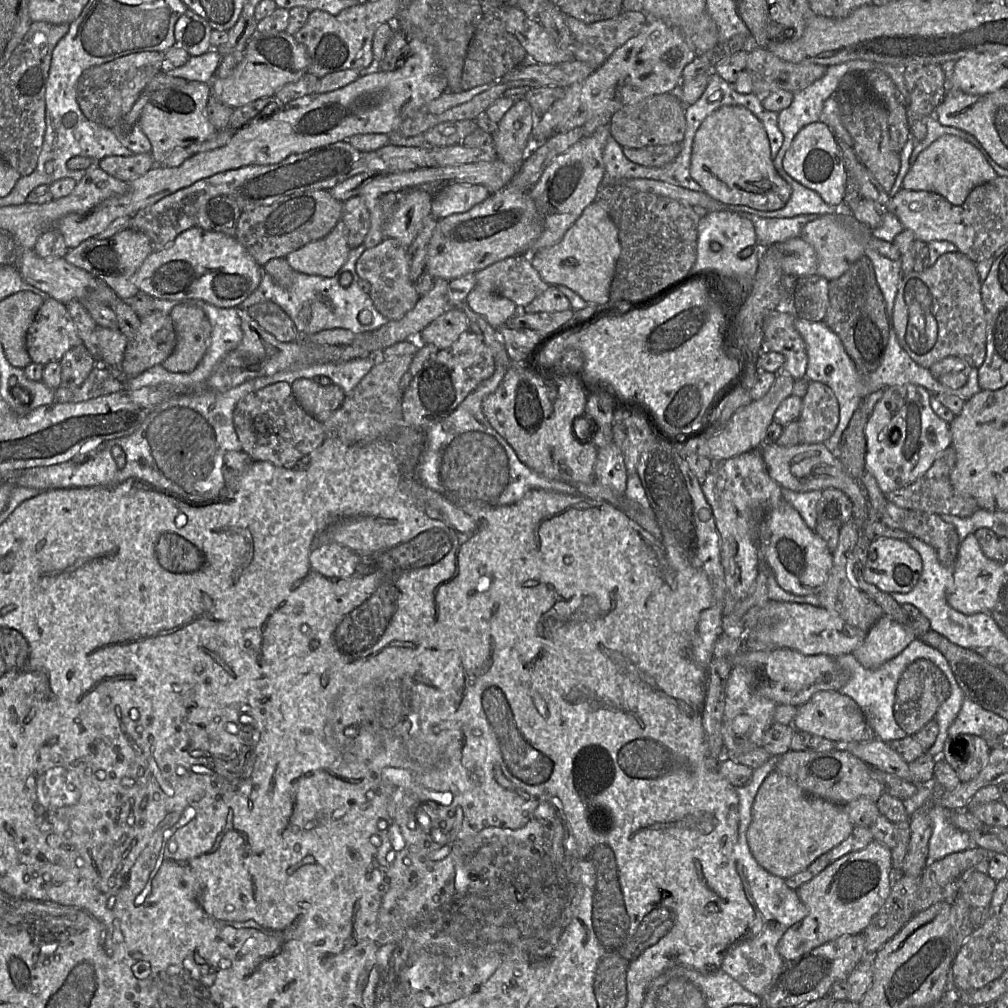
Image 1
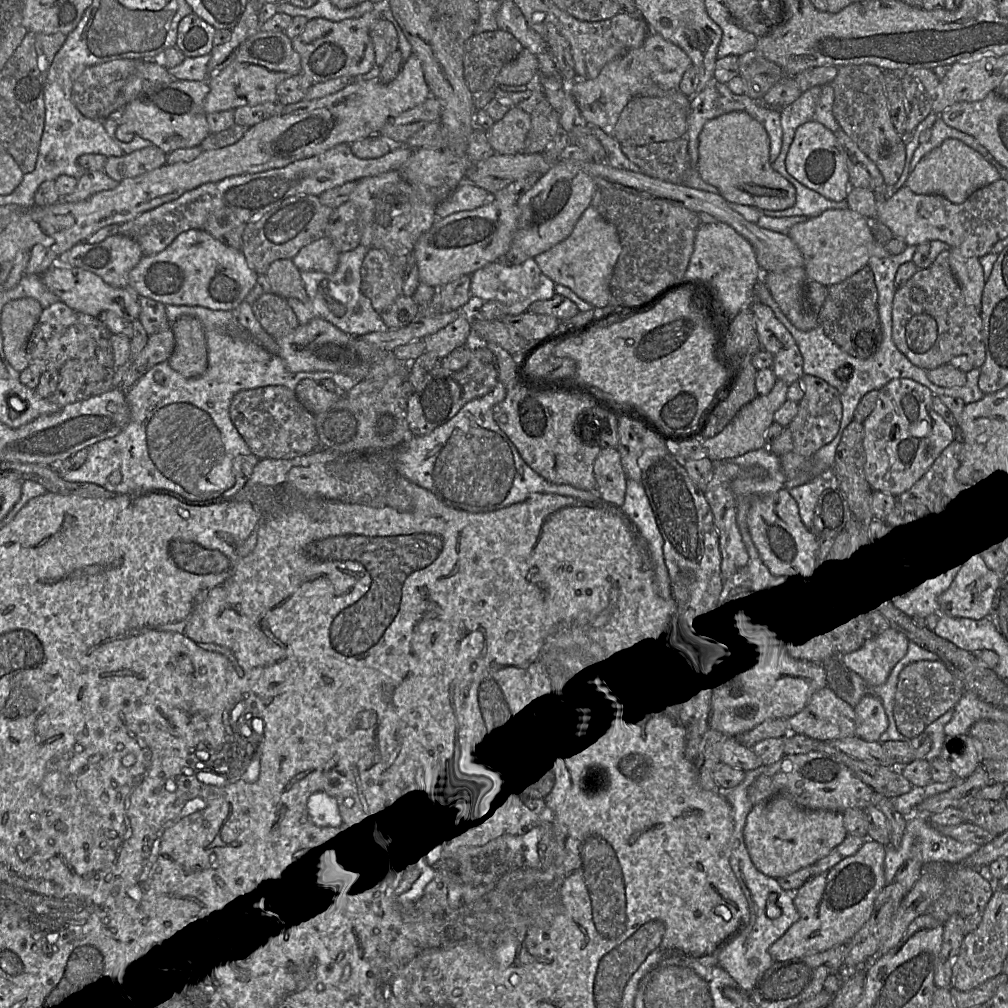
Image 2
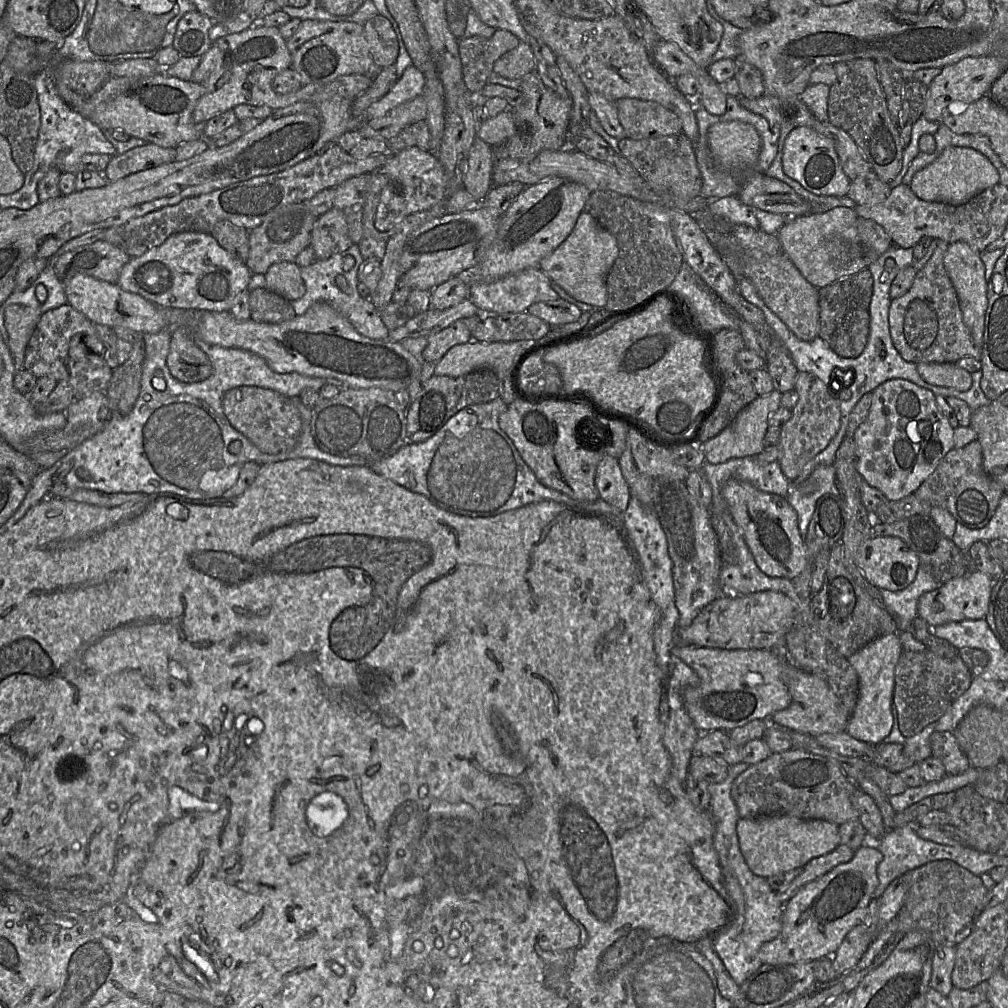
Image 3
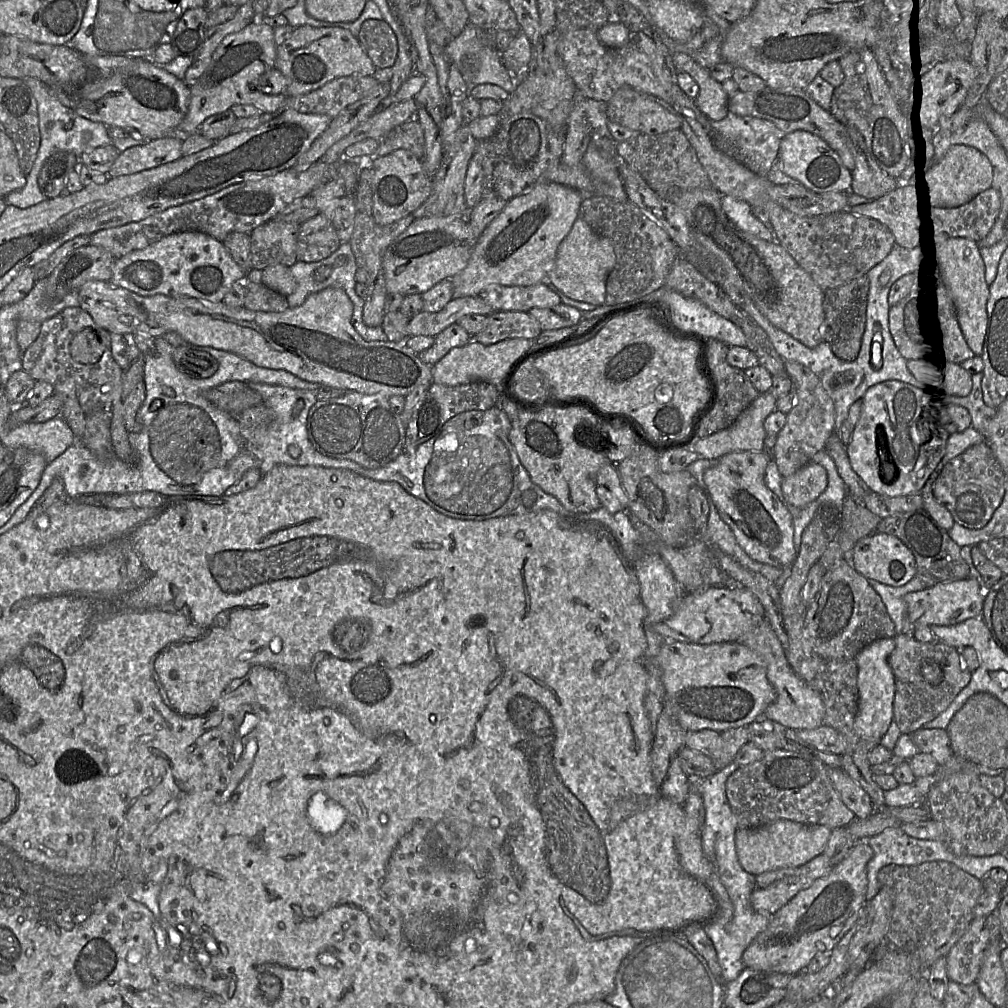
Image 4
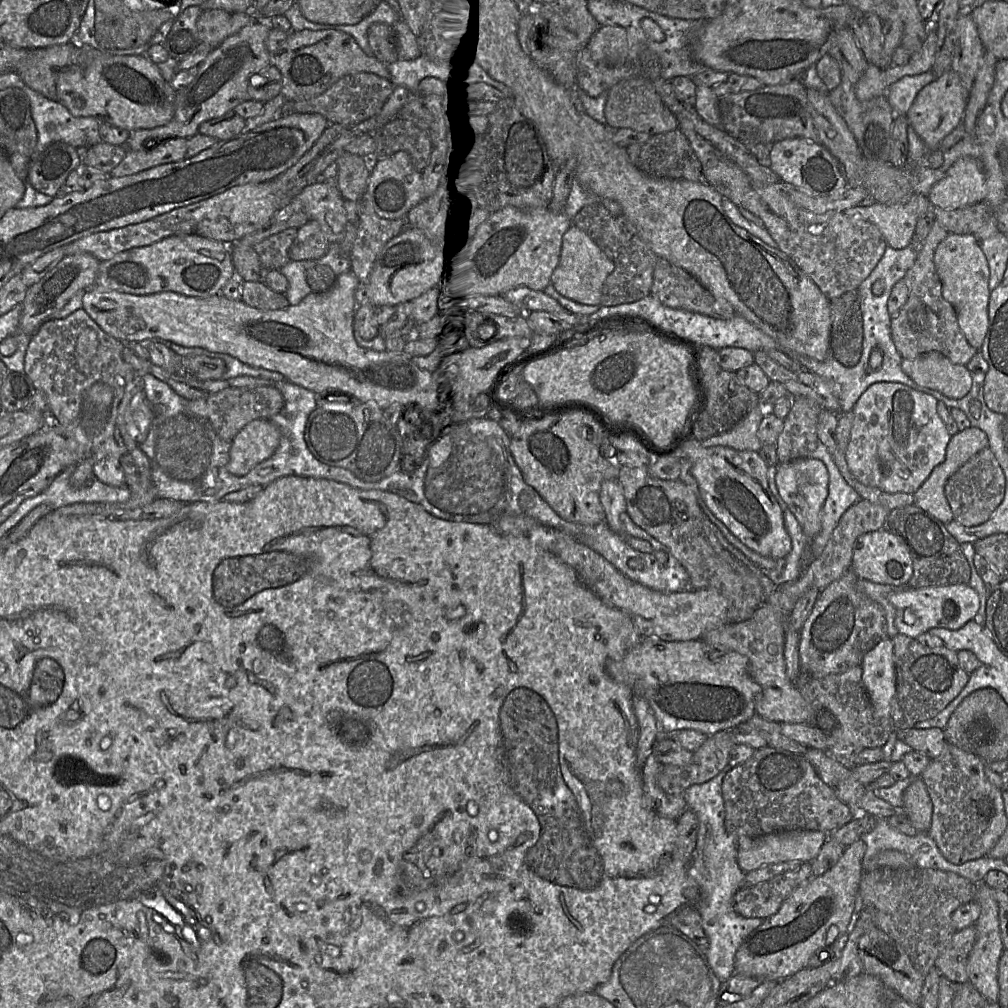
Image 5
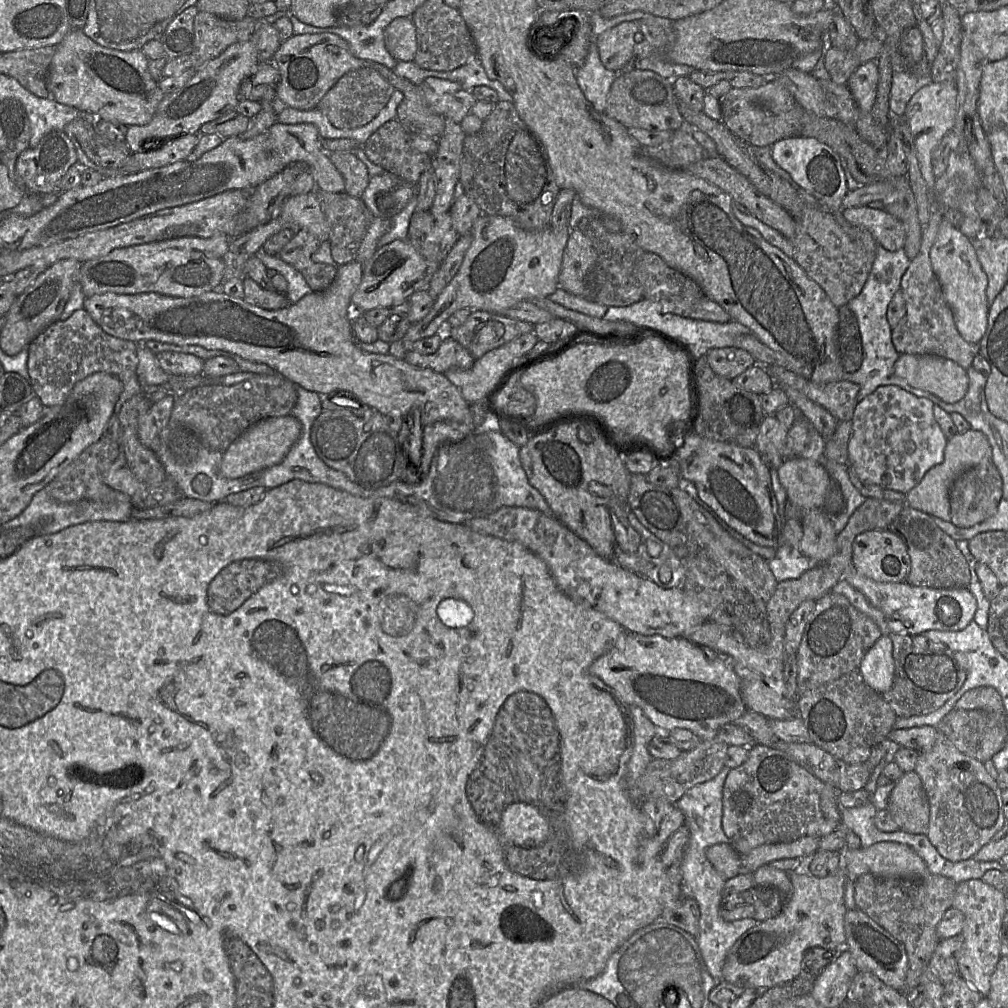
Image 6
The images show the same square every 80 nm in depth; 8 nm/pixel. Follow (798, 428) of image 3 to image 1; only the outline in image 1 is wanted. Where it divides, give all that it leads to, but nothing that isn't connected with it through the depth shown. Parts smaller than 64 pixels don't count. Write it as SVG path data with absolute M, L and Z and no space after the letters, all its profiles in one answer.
M810 381L797 419L800 443L816 444L828 440L838 425L839 411L833 390L821 382Z

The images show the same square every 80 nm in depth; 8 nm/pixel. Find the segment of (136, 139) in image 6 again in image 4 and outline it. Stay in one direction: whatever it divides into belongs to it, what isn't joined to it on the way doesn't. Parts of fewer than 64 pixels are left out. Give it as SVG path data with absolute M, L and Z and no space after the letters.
M260 20L226 36L212 53L204 73L189 86L188 111L175 135L188 136L198 133L199 127L208 117L231 109L234 105L253 105L265 113L277 112L285 104L288 95L268 95L255 89L258 78L275 67L276 55L274 28Z

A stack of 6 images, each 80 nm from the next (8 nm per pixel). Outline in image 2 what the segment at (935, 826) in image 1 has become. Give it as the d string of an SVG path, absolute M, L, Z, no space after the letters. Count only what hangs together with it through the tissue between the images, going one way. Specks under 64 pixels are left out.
M910 816L899 848L886 846L884 876L886 885L895 880L898 869L910 858L920 861L923 865L932 862L963 863L981 846L971 842L959 842L941 834L928 822L929 817Z

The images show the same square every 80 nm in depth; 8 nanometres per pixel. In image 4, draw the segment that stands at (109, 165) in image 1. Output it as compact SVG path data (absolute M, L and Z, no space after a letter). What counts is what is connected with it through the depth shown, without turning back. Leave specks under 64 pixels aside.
M169 135L130 147L119 154L107 175L130 175L178 160L184 156L182 141L183 137L179 135Z

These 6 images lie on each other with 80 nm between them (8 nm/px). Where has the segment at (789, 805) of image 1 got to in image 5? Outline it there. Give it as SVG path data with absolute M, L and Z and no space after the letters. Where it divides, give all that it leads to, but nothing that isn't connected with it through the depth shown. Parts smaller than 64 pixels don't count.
M813 830L779 831L757 837L742 836L737 839L738 865L748 873L769 864L788 861L811 862L817 857L828 837L828 833Z

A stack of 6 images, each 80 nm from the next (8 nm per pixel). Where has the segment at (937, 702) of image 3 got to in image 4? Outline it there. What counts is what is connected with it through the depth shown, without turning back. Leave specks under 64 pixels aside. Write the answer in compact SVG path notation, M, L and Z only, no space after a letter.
M898 633L889 657L895 681L893 718L902 734L911 735L922 725L935 719L953 702L971 679L958 649L941 641L919 642L911 634Z

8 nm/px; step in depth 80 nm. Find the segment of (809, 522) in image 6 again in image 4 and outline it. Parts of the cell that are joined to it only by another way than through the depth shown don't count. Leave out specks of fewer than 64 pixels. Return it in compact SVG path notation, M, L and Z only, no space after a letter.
M809 462L794 474L784 477L781 489L786 504L802 508L816 500L824 492L827 484L825 468Z

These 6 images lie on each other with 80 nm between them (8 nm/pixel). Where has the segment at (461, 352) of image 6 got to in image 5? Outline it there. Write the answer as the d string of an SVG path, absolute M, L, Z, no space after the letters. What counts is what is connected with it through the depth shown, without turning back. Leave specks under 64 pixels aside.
M451 327L448 328L437 337L437 345L435 349L425 356L413 356L413 362L422 369L435 369L446 358L460 352L470 350L470 344L464 337L464 333Z

